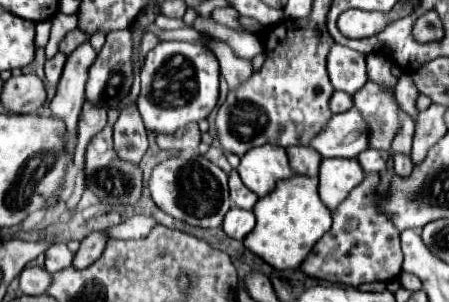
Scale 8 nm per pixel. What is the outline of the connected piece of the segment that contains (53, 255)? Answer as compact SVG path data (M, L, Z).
M53 244L45 252L45 270L49 274L69 268L71 262L73 262L73 252L69 252L69 248L65 244Z

